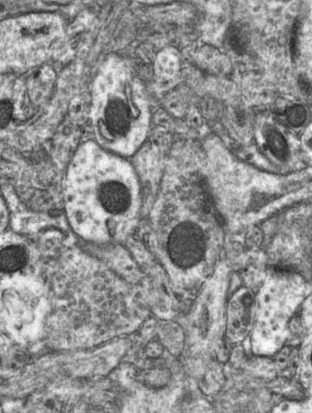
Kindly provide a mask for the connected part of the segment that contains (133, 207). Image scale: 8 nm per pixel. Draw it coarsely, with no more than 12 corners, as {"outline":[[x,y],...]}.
{"outline":[[82,140],[63,213],[95,245],[124,244],[141,219],[131,160]]}

